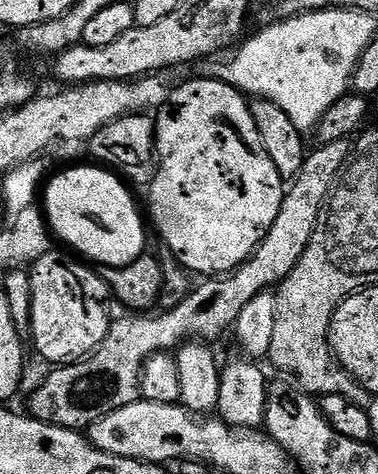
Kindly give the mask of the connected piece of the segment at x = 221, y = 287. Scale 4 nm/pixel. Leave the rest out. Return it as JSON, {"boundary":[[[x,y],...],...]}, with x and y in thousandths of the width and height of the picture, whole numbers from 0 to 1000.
{"boundary":[[[921,297],[852,302],[833,314],[839,319],[817,316],[807,325],[799,357],[759,388],[746,441],[735,441],[725,475],[714,475],[704,500],[640,561],[601,580],[542,586],[511,622],[492,624],[437,665],[310,671],[291,686],[270,728],[259,728],[230,757],[130,781],[138,785],[119,795],[116,810],[85,833],[85,882],[220,911],[249,888],[280,880],[280,871],[302,871],[302,863],[323,863],[323,854],[362,850],[376,840],[370,789],[397,751],[463,743],[500,719],[587,713],[622,692],[640,652],[651,652],[672,627],[738,608],[741,595],[767,584],[778,559],[799,551],[799,534],[810,534],[810,517],[820,517],[820,500],[831,500],[841,449],[852,449],[852,432],[931,321],[934,304]]]}

